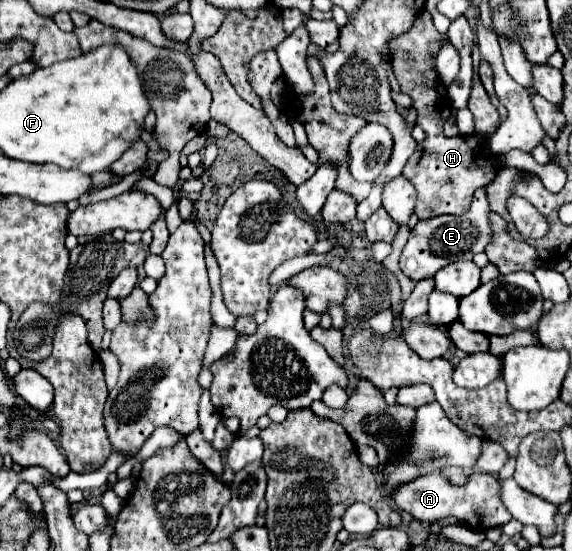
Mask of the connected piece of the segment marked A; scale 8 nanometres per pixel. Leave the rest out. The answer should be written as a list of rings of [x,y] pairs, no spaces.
[[[433,472],[433,474],[417,476],[417,478],[409,480],[407,484],[399,486],[391,494],[391,498],[395,498],[395,504],[401,510],[409,512],[419,522],[433,524],[441,518],[455,516],[455,518],[467,522],[467,526],[473,530],[489,530],[493,526],[503,526],[511,520],[509,510],[501,502],[499,490],[501,490],[499,480],[489,474],[471,474],[469,482],[465,486],[453,486],[451,482],[447,482],[447,478],[441,476],[441,472]]]

